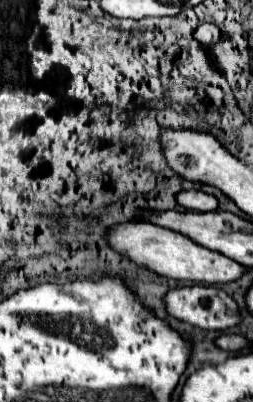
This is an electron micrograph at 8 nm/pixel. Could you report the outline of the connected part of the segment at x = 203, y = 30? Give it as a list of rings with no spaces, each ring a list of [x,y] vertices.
[[[200,22],[198,28],[194,30],[194,38],[204,44],[204,46],[212,46],[214,42],[218,42],[220,38],[220,30],[214,26],[214,24],[208,24],[208,22]]]

